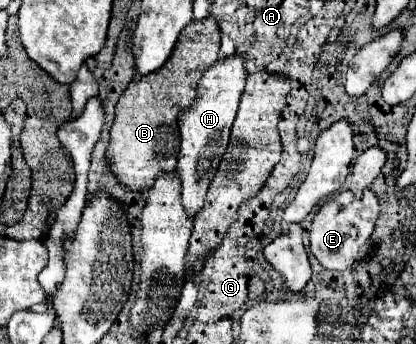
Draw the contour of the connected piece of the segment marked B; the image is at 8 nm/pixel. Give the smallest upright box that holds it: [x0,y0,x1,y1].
[106,16,220,192]

